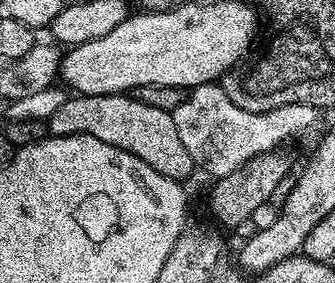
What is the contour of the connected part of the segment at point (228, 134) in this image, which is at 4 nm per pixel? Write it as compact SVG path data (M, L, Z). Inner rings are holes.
M215 82L191 88L171 115L178 137L186 145L186 153L190 153L195 166L200 171L209 171L212 177L219 177L234 173L234 169L238 169L255 155L275 152L279 148L276 146L286 142L292 131L304 131L307 127L314 126L318 111L310 105L295 103L270 109L266 113L250 113L246 109L238 109L238 105L234 105L230 97L226 97L223 86Z

